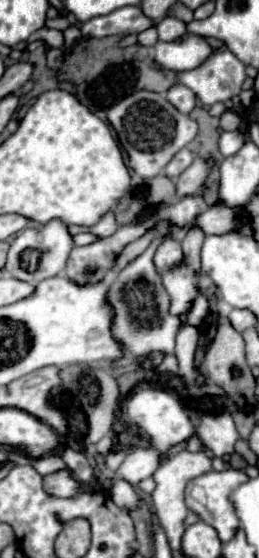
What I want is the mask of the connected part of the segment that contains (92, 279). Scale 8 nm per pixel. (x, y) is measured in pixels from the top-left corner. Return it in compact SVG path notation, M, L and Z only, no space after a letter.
M154 221L124 225L110 237L96 239L94 243L84 245L84 247L74 247L68 255L66 275L74 283L80 283L80 285L92 285L92 283L104 281L116 265L116 255L120 255L120 251L128 243L144 235L144 231L152 225Z

